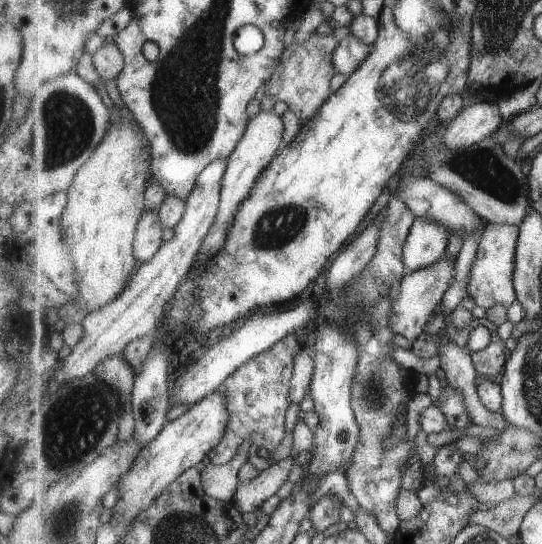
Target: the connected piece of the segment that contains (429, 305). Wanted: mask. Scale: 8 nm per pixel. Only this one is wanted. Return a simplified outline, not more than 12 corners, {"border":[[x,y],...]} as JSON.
{"border":[[449,256],[406,275],[391,308],[391,330],[413,344],[445,297]]}

